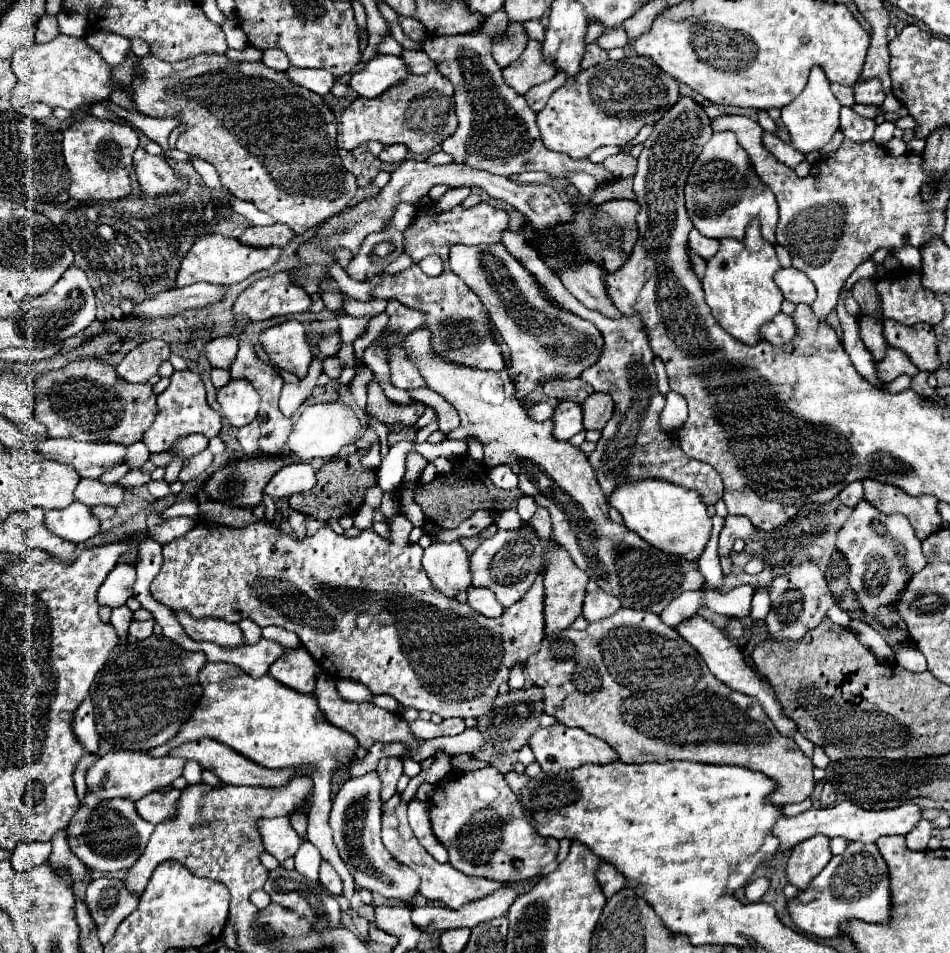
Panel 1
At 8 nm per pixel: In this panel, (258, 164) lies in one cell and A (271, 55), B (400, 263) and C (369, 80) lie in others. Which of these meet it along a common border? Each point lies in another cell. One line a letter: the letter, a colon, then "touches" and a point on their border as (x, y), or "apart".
A: touches (271, 67)
B: apart
C: apart

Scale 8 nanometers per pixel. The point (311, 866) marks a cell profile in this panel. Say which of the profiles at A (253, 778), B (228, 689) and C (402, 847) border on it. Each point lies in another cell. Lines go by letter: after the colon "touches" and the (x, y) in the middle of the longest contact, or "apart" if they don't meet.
A: apart
B: touches (315, 846)
C: apart

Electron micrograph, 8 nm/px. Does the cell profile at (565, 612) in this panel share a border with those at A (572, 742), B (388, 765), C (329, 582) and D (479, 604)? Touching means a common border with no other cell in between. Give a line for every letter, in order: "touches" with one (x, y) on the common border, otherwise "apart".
A: apart
B: apart
C: touches (544, 597)
D: apart

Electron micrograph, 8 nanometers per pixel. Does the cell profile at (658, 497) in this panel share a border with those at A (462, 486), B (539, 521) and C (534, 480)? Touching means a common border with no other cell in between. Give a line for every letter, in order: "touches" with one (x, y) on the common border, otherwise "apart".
A: apart
B: apart
C: touches (656, 547)

